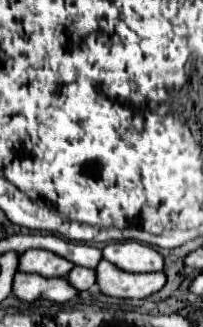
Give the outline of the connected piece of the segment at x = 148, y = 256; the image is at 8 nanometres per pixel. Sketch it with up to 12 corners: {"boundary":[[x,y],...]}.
{"boundary":[[138,241],[110,243],[102,259],[128,273],[164,269],[162,255]]}

